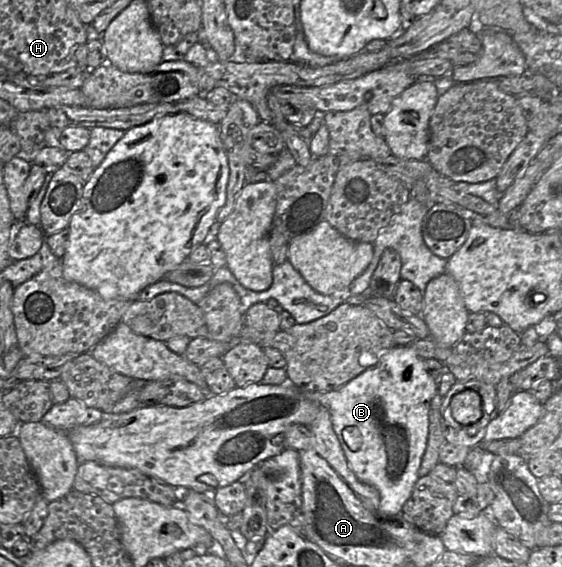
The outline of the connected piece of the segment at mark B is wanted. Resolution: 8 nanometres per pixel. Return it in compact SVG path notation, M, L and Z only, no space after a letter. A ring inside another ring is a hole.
M396 346L382 353L374 367L337 390L301 391L306 399L328 409L351 470L361 482L378 490L382 514L400 516L419 478L429 437L430 406L437 393L425 360L411 346Z

